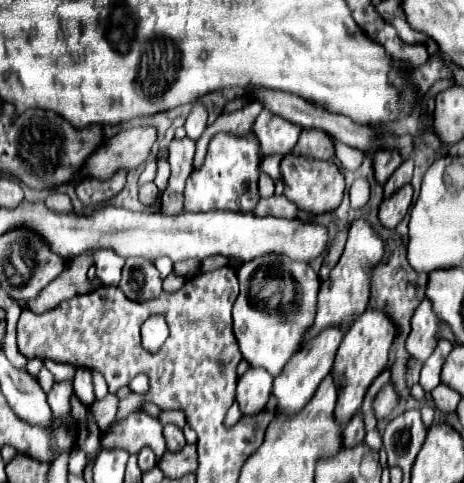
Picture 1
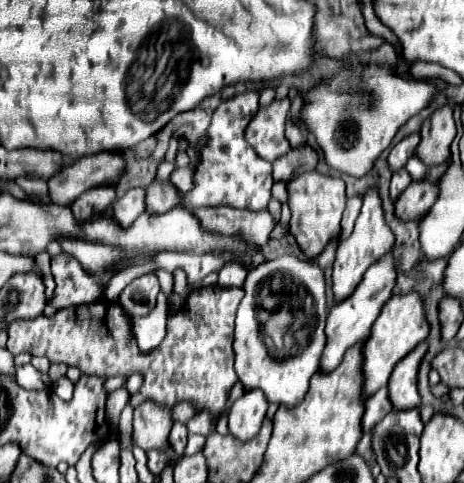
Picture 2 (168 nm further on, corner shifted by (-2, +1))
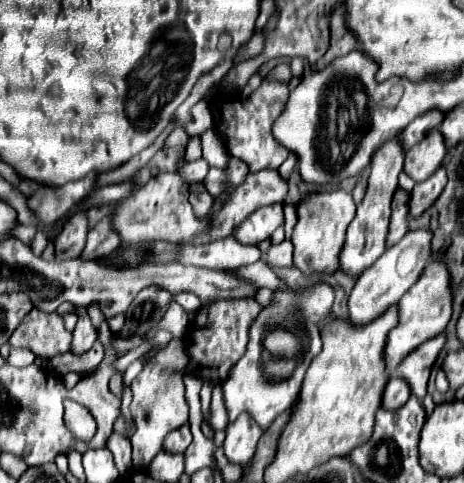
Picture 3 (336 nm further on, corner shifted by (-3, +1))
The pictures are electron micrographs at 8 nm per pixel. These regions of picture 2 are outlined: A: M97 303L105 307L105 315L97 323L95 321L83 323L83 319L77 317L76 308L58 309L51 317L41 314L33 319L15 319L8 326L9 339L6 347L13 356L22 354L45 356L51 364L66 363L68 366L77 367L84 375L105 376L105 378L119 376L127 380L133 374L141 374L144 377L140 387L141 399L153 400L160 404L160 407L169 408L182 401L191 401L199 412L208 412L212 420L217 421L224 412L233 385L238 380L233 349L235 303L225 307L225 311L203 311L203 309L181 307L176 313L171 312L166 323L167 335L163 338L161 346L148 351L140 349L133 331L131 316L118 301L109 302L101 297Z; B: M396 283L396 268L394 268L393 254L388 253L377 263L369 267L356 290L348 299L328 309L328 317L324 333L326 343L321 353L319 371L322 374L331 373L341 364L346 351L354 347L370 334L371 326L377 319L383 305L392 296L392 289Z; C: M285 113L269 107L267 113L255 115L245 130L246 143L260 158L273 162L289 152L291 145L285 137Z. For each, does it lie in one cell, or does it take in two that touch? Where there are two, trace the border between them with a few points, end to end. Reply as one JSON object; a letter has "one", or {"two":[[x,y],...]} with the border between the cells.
{"A":"one","B":"one","C":"one"}

